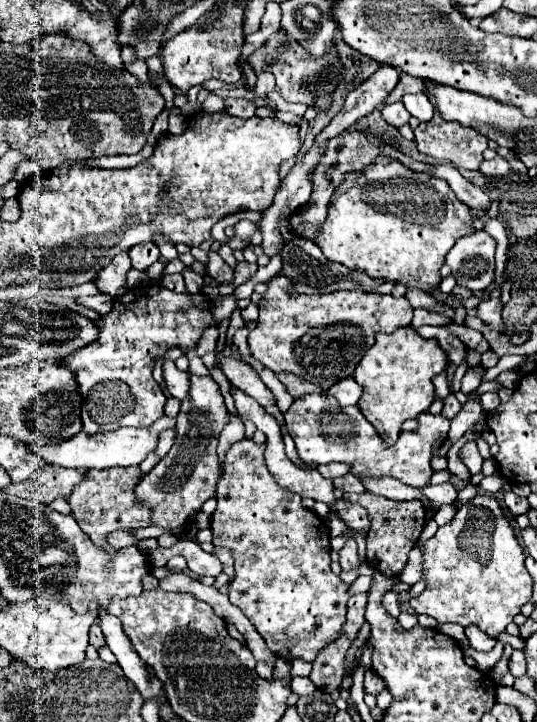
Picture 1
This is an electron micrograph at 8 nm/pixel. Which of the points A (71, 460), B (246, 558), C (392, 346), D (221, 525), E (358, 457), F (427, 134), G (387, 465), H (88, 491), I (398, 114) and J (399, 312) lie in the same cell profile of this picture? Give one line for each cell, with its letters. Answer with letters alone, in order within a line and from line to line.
A
B D
C
E G
F
H
I
J

